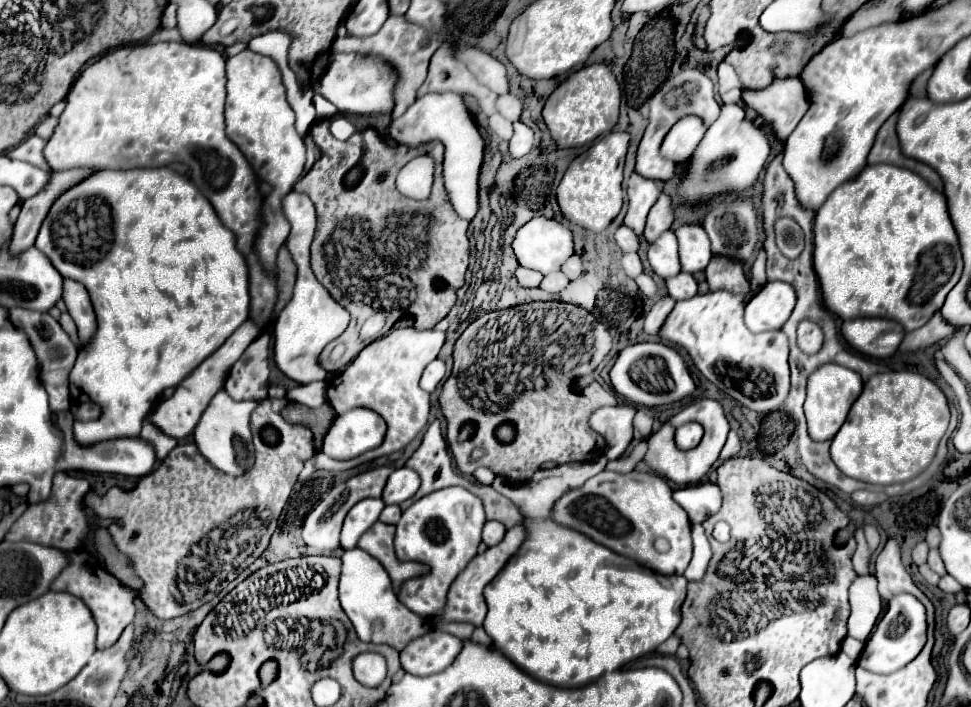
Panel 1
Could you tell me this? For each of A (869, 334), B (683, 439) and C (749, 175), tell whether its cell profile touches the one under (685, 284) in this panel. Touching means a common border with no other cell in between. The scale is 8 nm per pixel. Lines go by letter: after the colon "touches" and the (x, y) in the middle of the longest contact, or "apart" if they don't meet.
A: apart
B: apart
C: apart

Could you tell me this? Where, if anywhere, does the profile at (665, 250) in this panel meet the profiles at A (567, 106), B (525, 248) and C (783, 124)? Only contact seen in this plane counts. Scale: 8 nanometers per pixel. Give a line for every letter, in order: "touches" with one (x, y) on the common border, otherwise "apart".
A: apart
B: apart
C: apart

